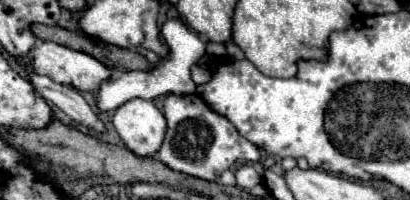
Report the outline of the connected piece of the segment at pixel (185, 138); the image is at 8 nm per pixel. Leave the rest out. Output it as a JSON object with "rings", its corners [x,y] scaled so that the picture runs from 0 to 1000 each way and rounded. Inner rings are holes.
{"rings":[[[410,470],[400,500],[400,580],[410,610],[405,690],[385,750],[385,790],[429,860],[478,880],[493,900],[532,900],[532,870],[566,840],[576,810],[629,810],[634,740],[605,710],[561,600],[527,570],[488,470]]]}

